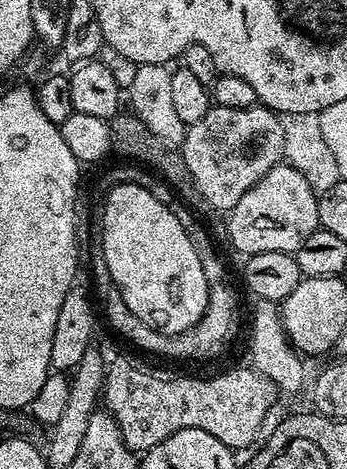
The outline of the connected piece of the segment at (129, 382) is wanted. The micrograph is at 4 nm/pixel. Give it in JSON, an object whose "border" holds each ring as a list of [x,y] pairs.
{"border":[[[119,355],[107,363],[101,403],[119,426],[125,446],[136,453],[148,451],[181,429],[205,429],[226,447],[240,449],[258,440],[261,421],[276,406],[275,395],[275,384],[250,365],[223,371],[212,379],[198,379]]]}

